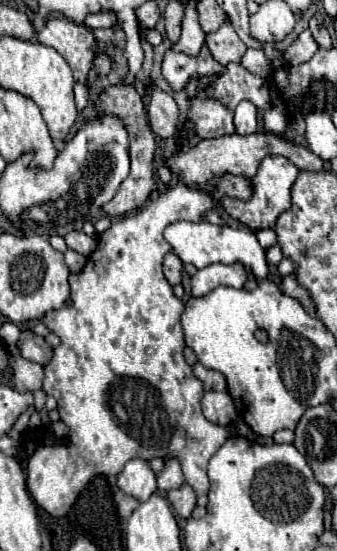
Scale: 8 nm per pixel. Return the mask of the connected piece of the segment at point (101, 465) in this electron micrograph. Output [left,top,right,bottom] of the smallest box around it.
[28,181,230,517]

